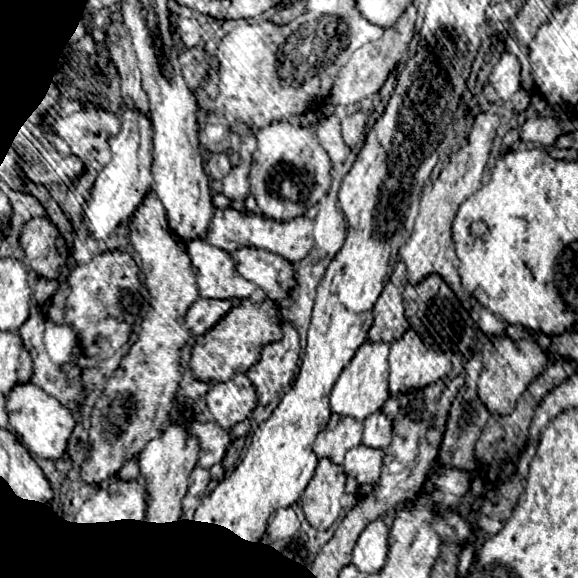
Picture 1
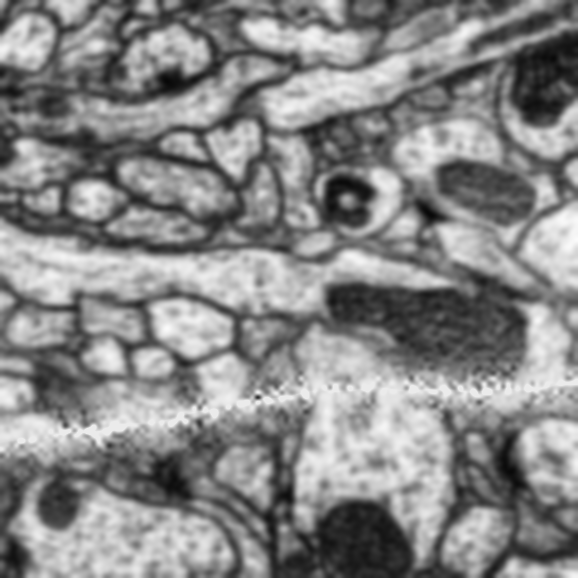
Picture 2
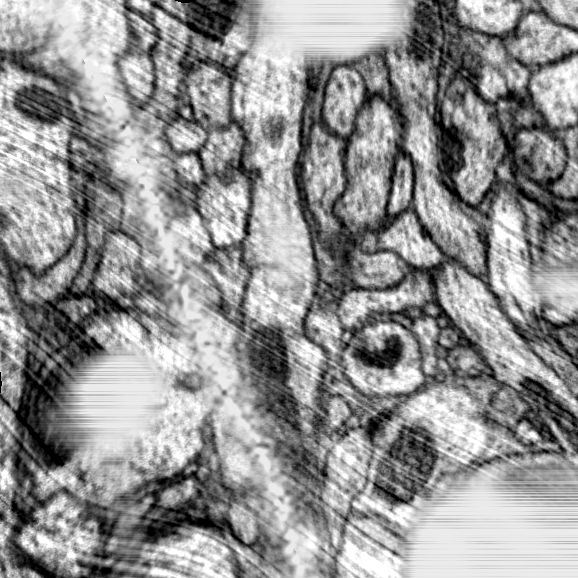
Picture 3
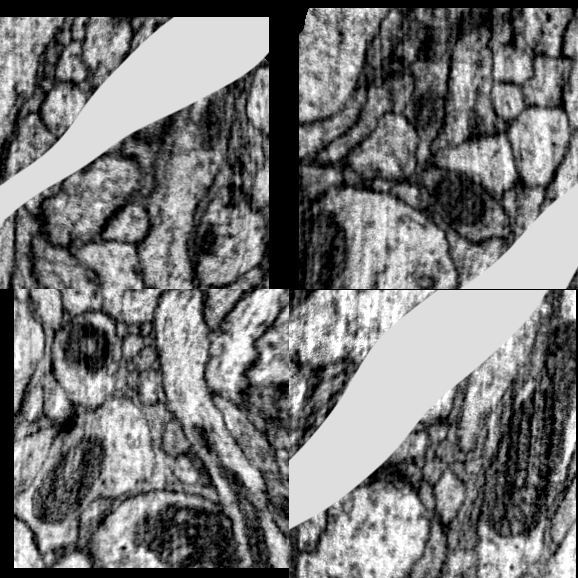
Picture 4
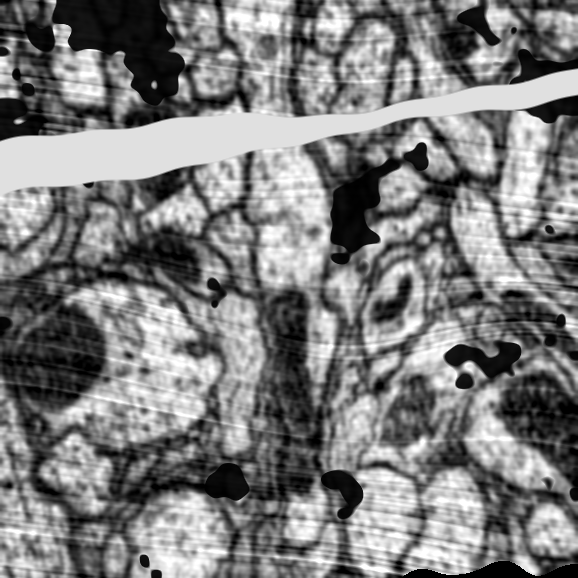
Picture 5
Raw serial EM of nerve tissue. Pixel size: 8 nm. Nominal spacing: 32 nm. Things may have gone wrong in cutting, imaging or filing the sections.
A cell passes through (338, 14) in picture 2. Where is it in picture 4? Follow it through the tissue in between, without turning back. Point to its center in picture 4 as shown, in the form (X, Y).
(287, 359)

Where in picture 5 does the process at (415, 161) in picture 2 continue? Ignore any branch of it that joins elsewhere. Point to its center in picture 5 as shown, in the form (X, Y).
(430, 380)

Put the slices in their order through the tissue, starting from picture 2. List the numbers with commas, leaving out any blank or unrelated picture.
2, 4, 1, 3, 5

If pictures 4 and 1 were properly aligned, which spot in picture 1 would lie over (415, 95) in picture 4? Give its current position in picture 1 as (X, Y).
(475, 437)

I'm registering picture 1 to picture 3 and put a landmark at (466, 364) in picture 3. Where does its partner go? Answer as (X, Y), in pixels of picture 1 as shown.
(215, 129)

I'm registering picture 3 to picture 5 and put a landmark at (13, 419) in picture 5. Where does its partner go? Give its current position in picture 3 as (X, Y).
(5, 477)

